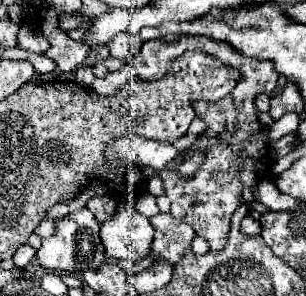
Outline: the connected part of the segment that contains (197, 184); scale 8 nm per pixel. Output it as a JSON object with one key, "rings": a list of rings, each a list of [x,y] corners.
{"rings":[[[164,36],[154,38],[144,42],[140,54],[134,58],[132,66],[136,70],[136,74],[144,80],[160,80],[162,76],[168,74],[172,62],[178,58],[178,54],[186,52],[186,50],[204,50],[210,52],[214,58],[218,58],[220,62],[238,68],[242,78],[238,82],[238,86],[222,100],[218,102],[198,102],[198,110],[196,116],[202,118],[208,124],[208,130],[204,132],[202,138],[198,138],[198,142],[192,146],[194,150],[204,150],[206,152],[206,160],[202,164],[202,168],[196,172],[196,176],[182,180],[176,178],[170,172],[160,174],[160,178],[164,180],[166,186],[166,196],[172,200],[172,208],[170,214],[176,220],[182,220],[186,224],[190,224],[194,228],[194,232],[202,238],[206,238],[210,242],[210,250],[218,252],[224,248],[226,244],[226,236],[230,230],[230,218],[234,214],[234,210],[242,204],[240,202],[240,194],[244,188],[254,188],[256,182],[264,176],[268,176],[268,150],[266,150],[266,128],[262,122],[256,120],[256,106],[254,106],[254,98],[262,92],[272,92],[278,80],[278,74],[272,66],[272,62],[258,62],[252,58],[242,56],[240,52],[236,52],[234,48],[230,48],[226,42],[216,42],[204,36],[192,36],[192,38],[184,38],[184,40],[166,40]]]}

